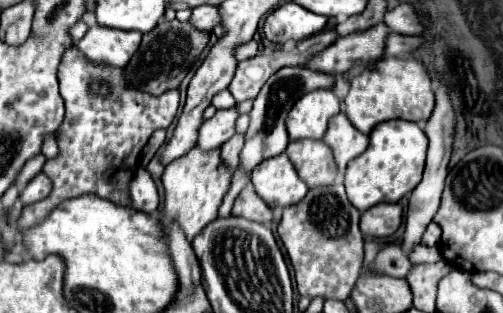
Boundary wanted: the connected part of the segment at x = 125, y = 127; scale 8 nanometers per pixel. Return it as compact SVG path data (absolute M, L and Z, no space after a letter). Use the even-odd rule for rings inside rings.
M76 44L64 52L58 68L58 82L66 102L66 116L56 132L58 156L48 160L42 168L52 180L52 192L48 198L22 208L18 218L20 232L46 220L60 202L82 194L98 194L114 204L130 206L128 184L138 170L140 154L154 130L172 124L178 112L180 94L178 90L168 90L160 96L148 96L148 92L136 92L136 88L124 88L124 76L120 76L120 72L124 72L124 68L88 64L88 60L80 56ZM94 78L102 78L112 86L110 96L100 98L88 92L88 84Z

